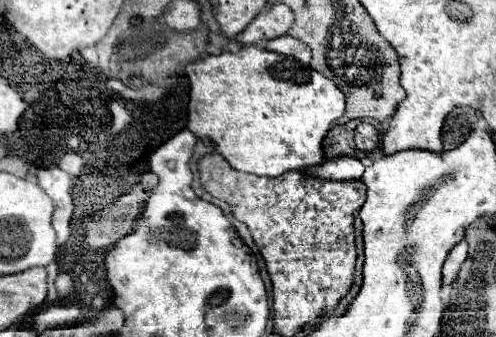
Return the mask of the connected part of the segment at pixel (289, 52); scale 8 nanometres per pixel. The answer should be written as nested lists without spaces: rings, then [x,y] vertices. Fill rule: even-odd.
[[[283,35],[283,37],[275,37],[273,41],[267,43],[267,49],[271,51],[277,51],[281,55],[287,55],[287,57],[295,57],[297,61],[309,65],[309,59],[311,59],[311,51],[305,43],[301,43],[299,39],[293,39],[289,35]]]

